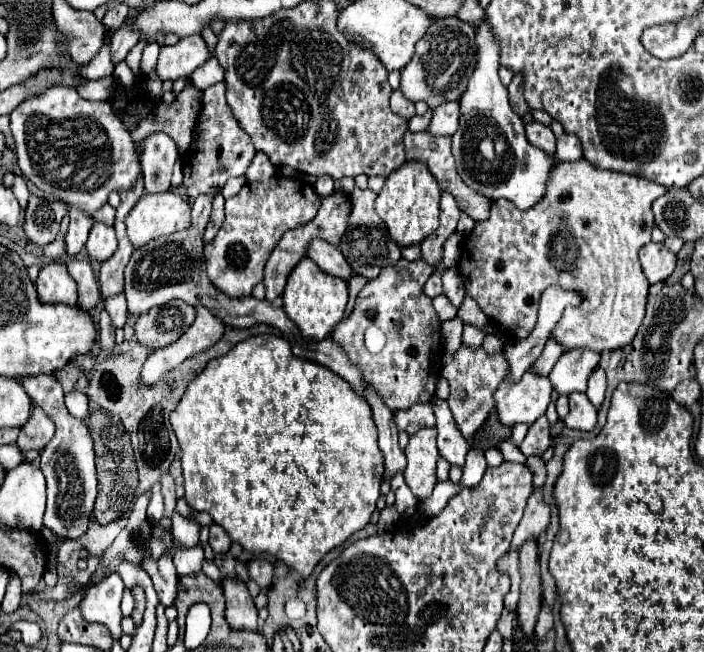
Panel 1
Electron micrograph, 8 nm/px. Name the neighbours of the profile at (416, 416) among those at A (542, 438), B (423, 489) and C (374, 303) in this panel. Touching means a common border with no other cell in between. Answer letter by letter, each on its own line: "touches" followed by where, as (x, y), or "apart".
A: apart
B: touches (421, 428)
C: touches (413, 406)

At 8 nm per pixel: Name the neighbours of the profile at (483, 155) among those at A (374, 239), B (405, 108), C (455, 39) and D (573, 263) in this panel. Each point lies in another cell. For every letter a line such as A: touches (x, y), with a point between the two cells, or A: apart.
A: apart
B: apart
C: touches (475, 64)
D: touches (536, 201)

